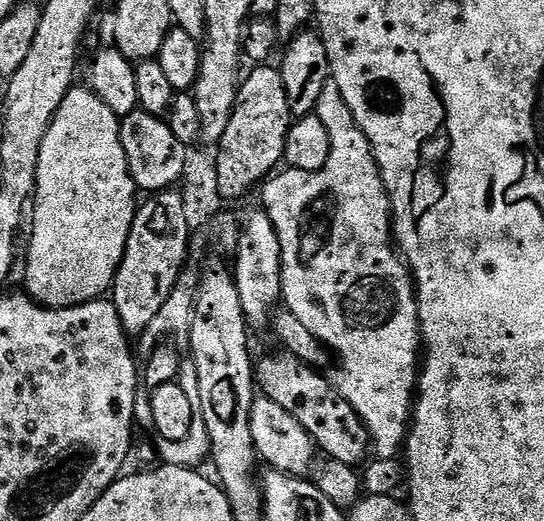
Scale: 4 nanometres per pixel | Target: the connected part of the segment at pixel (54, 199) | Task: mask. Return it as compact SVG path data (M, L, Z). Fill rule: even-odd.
M74 87L62 99L62 107L54 115L50 127L46 131L46 139L42 139L42 151L38 151L38 171L36 172L36 188L34 190L34 204L30 209L30 221L32 217L32 238L28 241L28 258L24 261L24 285L29 297L37 305L43 305L45 309L69 309L75 305L81 305L87 301L103 298L111 290L112 281L116 277L118 267L124 258L126 243L130 239L130 227L136 218L138 208L138 190L132 182L132 176L126 163L126 151L122 151L122 139L120 138L120 118L94 91L87 87Z

